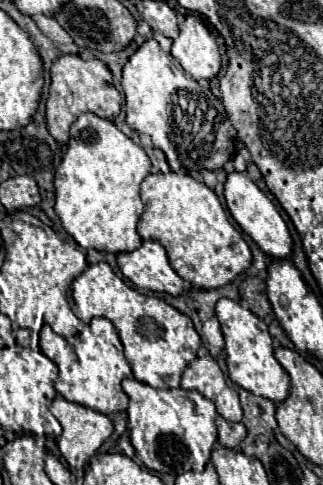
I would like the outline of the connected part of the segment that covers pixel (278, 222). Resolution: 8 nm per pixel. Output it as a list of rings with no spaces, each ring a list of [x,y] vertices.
[[[230,171],[226,175],[226,183],[224,183],[224,197],[226,197],[228,211],[232,213],[236,223],[242,227],[244,233],[248,233],[256,241],[256,245],[264,253],[268,253],[270,257],[276,257],[276,259],[290,257],[292,237],[288,233],[288,227],[286,227],[284,219],[280,217],[274,203],[256,187],[256,183],[252,179],[248,179],[248,175],[238,173],[238,171]]]

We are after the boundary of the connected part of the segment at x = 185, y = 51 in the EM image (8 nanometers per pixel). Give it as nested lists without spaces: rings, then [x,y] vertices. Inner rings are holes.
[[[186,15],[180,35],[172,43],[172,55],[198,81],[210,81],[220,73],[220,49],[216,37],[198,15]]]

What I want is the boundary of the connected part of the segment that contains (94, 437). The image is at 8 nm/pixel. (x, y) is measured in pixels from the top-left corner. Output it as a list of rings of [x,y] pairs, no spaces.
[[[60,395],[52,401],[52,409],[50,411],[60,421],[62,429],[64,429],[60,439],[58,439],[58,449],[60,449],[62,457],[68,461],[68,465],[74,467],[74,469],[82,469],[88,463],[88,459],[98,451],[98,447],[114,431],[112,421],[104,413],[98,413],[98,411],[94,411],[90,407],[84,407],[84,405],[78,405],[78,403],[70,403],[70,401],[66,401]]]

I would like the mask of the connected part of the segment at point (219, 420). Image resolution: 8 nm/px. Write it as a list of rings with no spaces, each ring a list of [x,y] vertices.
[[[216,417],[216,427],[218,427],[218,441],[224,447],[238,447],[240,441],[246,437],[246,427],[244,423],[230,423],[224,417]]]

